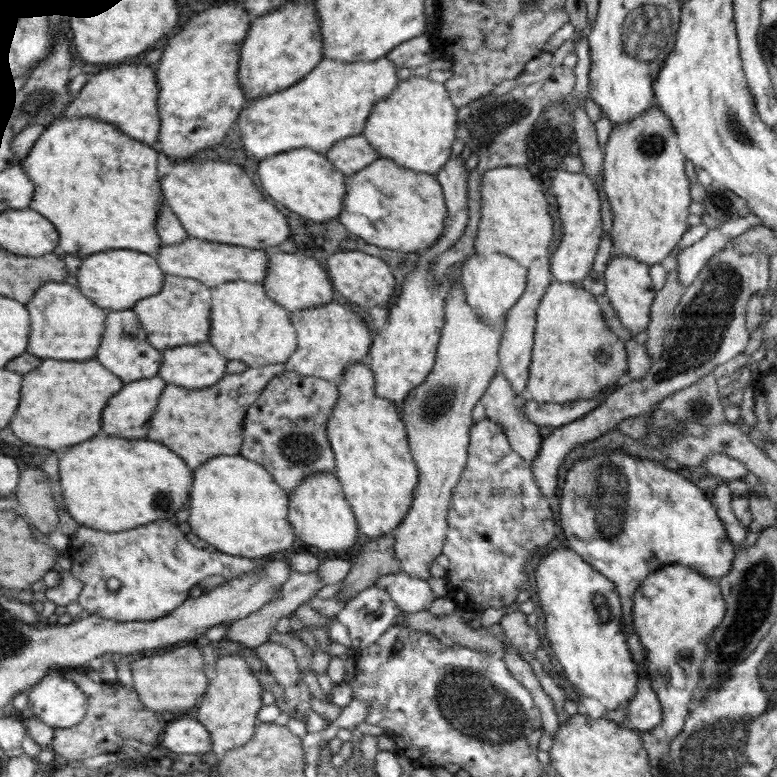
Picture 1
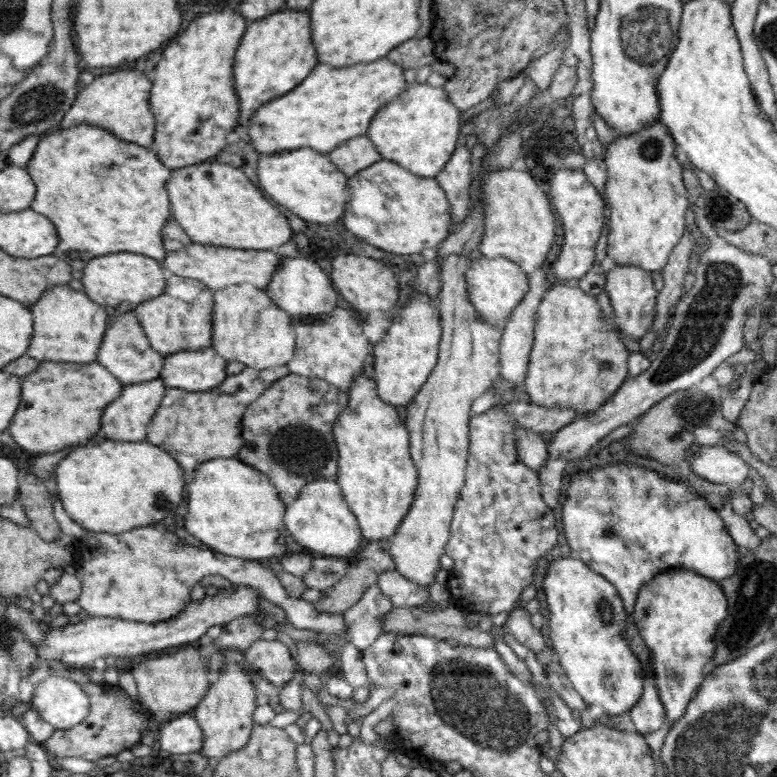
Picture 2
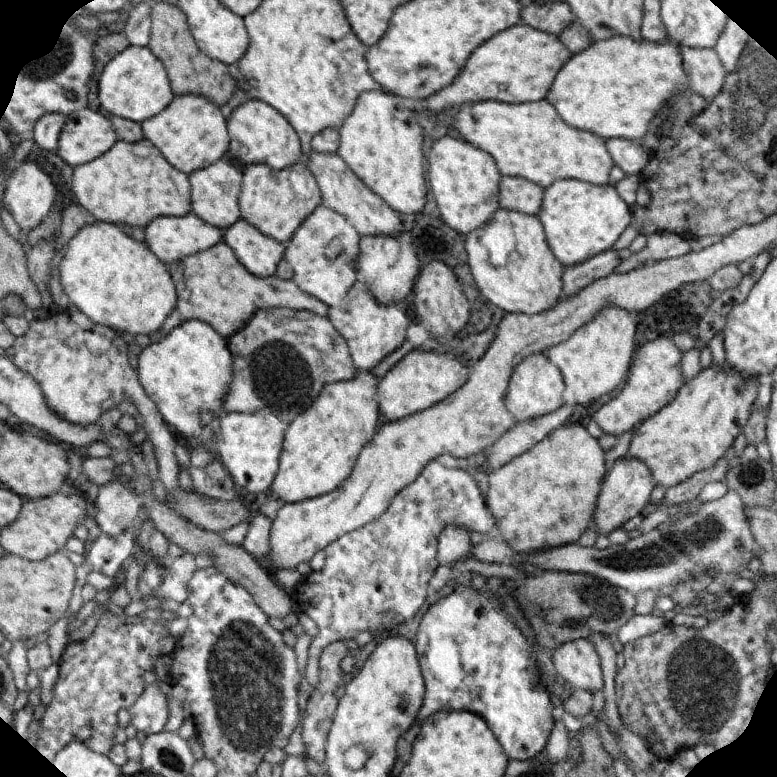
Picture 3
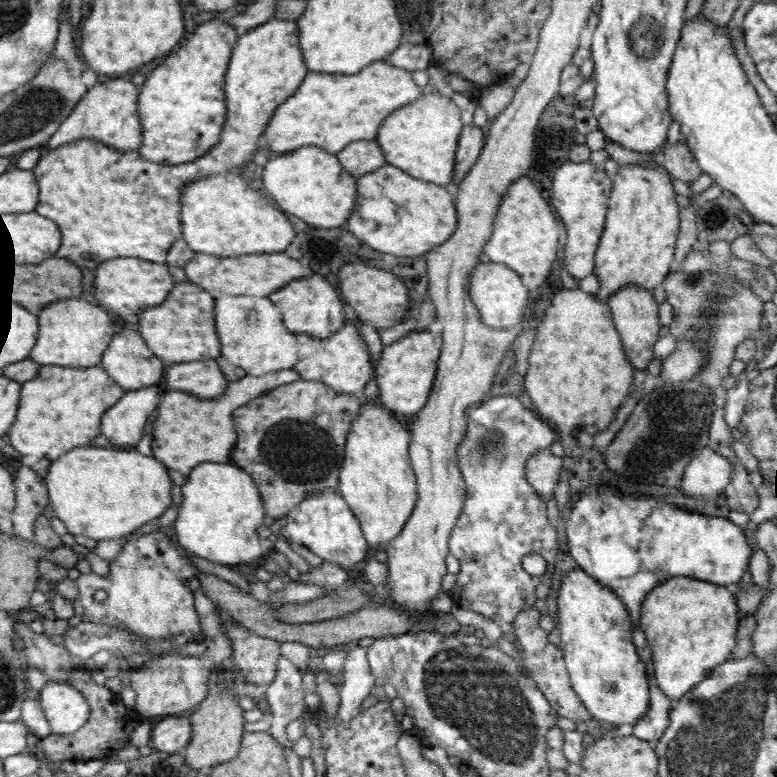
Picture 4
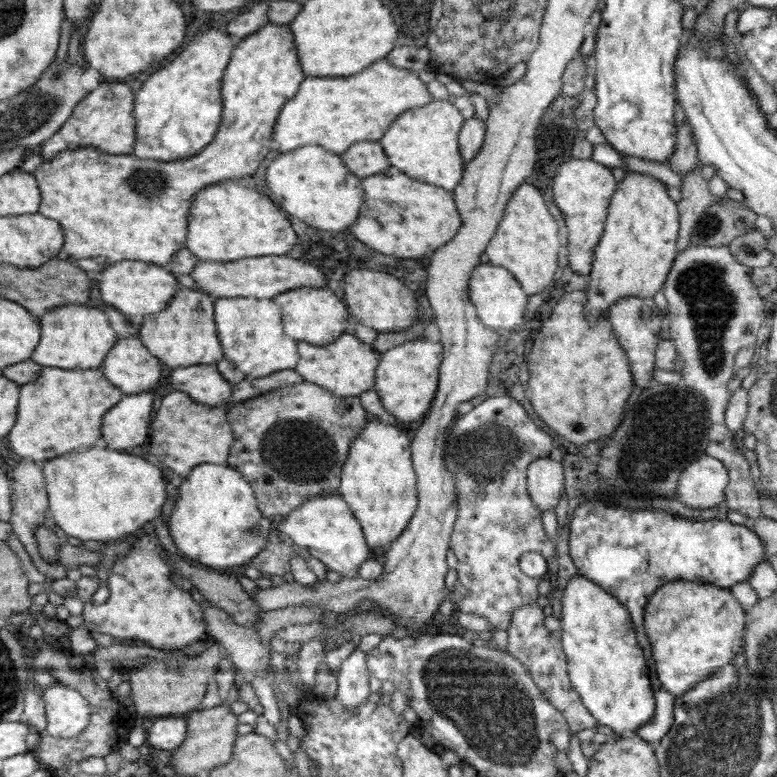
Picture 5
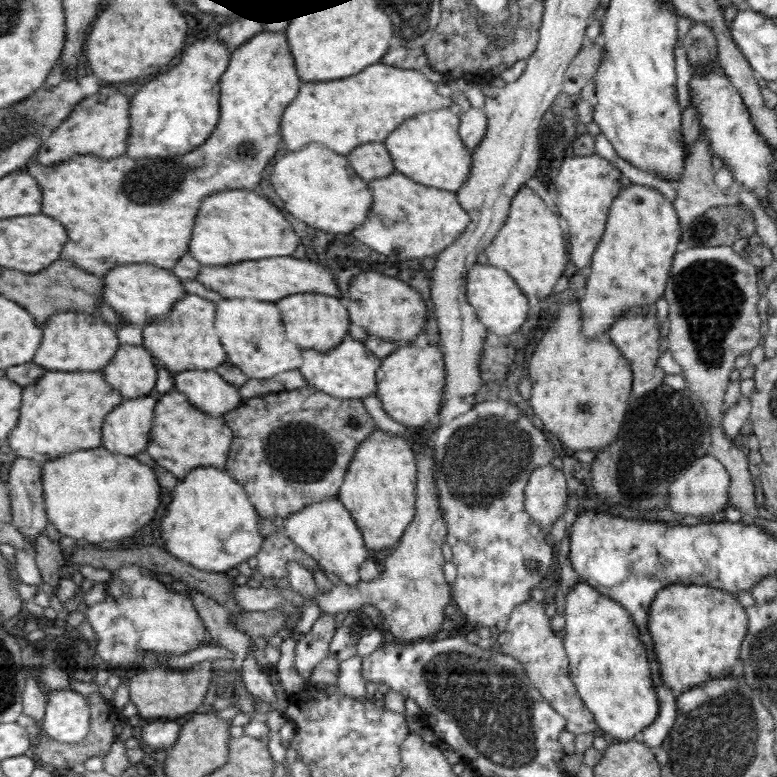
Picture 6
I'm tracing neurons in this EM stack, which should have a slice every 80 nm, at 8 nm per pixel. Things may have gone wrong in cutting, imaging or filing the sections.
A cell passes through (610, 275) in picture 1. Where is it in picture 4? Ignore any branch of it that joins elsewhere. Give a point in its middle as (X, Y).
(636, 312)

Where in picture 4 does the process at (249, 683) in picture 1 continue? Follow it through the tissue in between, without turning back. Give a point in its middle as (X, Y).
(217, 727)

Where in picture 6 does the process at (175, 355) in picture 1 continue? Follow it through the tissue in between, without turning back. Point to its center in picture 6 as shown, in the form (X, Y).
(206, 390)

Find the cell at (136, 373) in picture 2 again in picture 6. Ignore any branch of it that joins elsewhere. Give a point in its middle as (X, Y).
(134, 373)

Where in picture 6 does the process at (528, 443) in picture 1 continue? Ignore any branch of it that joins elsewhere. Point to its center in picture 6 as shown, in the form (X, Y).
(547, 494)

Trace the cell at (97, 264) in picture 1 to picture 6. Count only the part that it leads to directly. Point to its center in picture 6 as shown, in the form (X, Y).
(138, 293)

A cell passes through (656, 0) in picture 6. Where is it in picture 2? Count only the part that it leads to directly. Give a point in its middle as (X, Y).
(638, 27)

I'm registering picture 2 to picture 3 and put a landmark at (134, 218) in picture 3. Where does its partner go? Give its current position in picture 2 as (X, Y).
(85, 430)

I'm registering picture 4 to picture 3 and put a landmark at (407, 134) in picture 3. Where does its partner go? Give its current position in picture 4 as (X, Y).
(233, 186)

